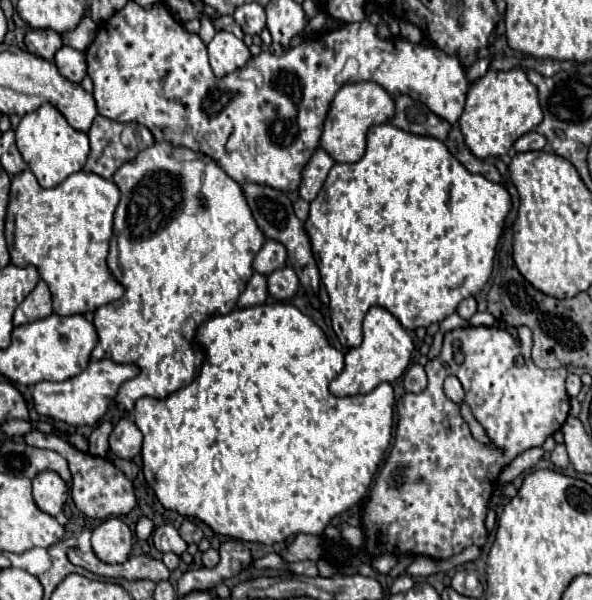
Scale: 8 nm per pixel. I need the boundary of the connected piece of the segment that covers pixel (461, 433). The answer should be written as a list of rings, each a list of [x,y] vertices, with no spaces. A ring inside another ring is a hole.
[[[472,325],[444,335],[440,355],[426,363],[428,387],[418,395],[406,393],[396,405],[398,427],[394,447],[366,503],[358,511],[366,537],[364,547],[358,551],[350,545],[334,545],[334,541],[324,539],[326,561],[338,569],[348,565],[350,557],[362,553],[370,557],[384,553],[404,557],[412,553],[446,561],[472,545],[478,549],[484,547],[488,537],[488,503],[496,491],[502,469],[526,449],[540,447],[548,435],[562,427],[570,411],[570,397],[564,387],[566,367],[536,367],[530,359],[532,339],[528,339],[528,335],[532,335],[528,327],[520,327],[518,339],[514,339],[512,333],[504,329]],[[456,339],[460,341],[458,351],[464,355],[462,363],[454,361]],[[448,375],[456,375],[462,383],[464,403],[470,405],[472,415],[486,429],[494,447],[486,447],[470,435],[468,423],[460,415],[460,405],[448,399],[442,389]],[[418,487],[424,487],[424,513],[418,517],[422,525],[412,533],[412,549],[408,551],[404,549],[404,541],[408,541],[408,529],[416,525],[408,519],[408,507],[414,505],[410,501],[414,501],[412,495],[416,495],[414,491]]]

